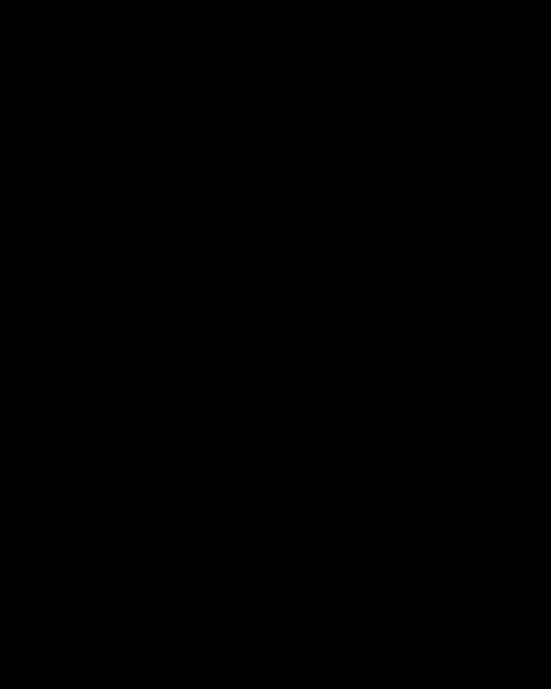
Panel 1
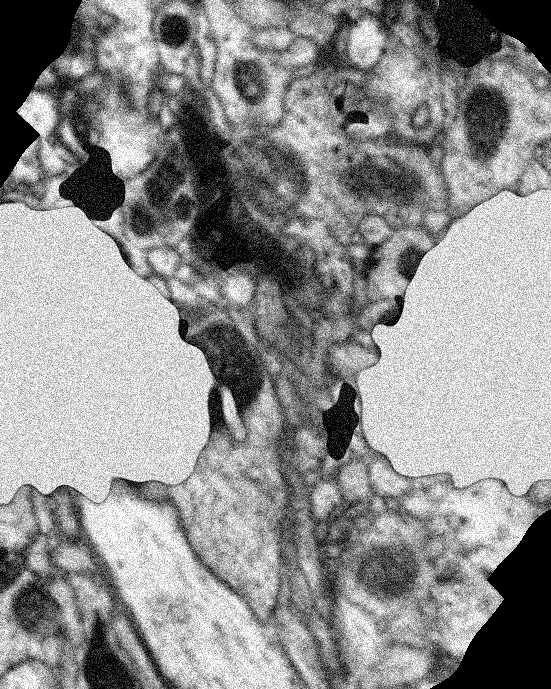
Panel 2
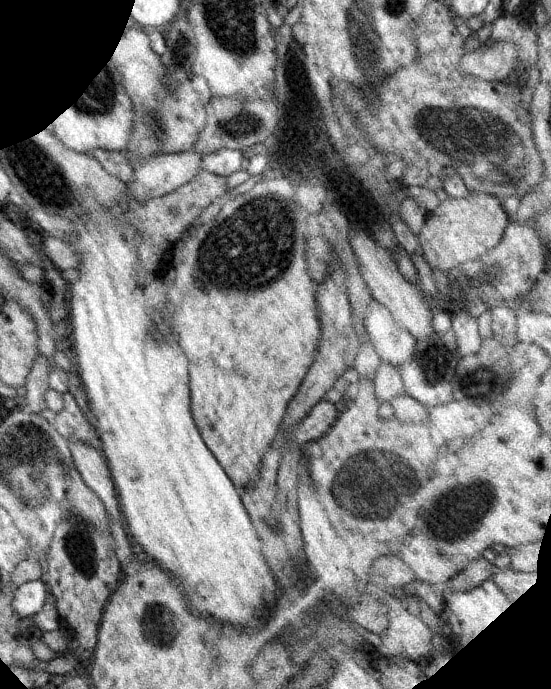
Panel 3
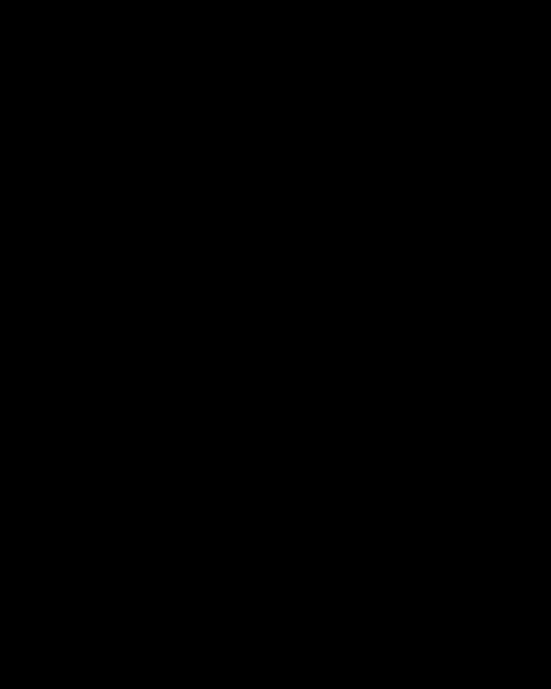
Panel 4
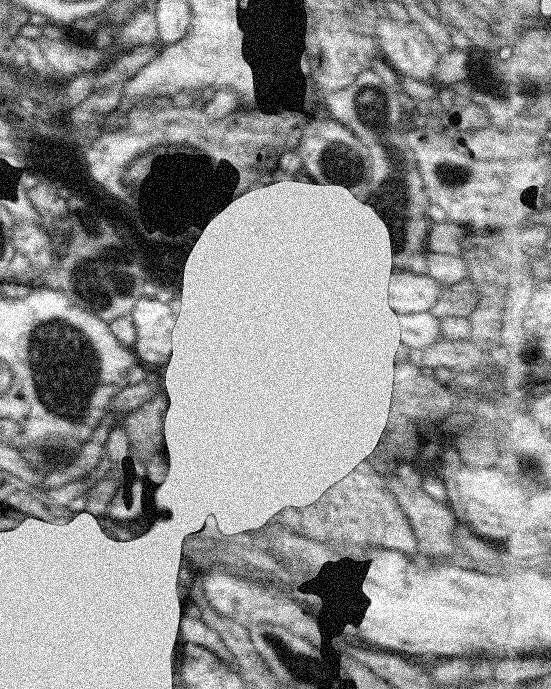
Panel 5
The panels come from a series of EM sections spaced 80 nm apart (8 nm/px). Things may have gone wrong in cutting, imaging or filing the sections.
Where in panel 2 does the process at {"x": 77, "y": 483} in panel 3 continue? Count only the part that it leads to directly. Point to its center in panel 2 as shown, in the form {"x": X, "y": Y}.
{"x": 35, "y": 618}

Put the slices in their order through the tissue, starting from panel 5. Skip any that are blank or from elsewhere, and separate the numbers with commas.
5, 2, 3

